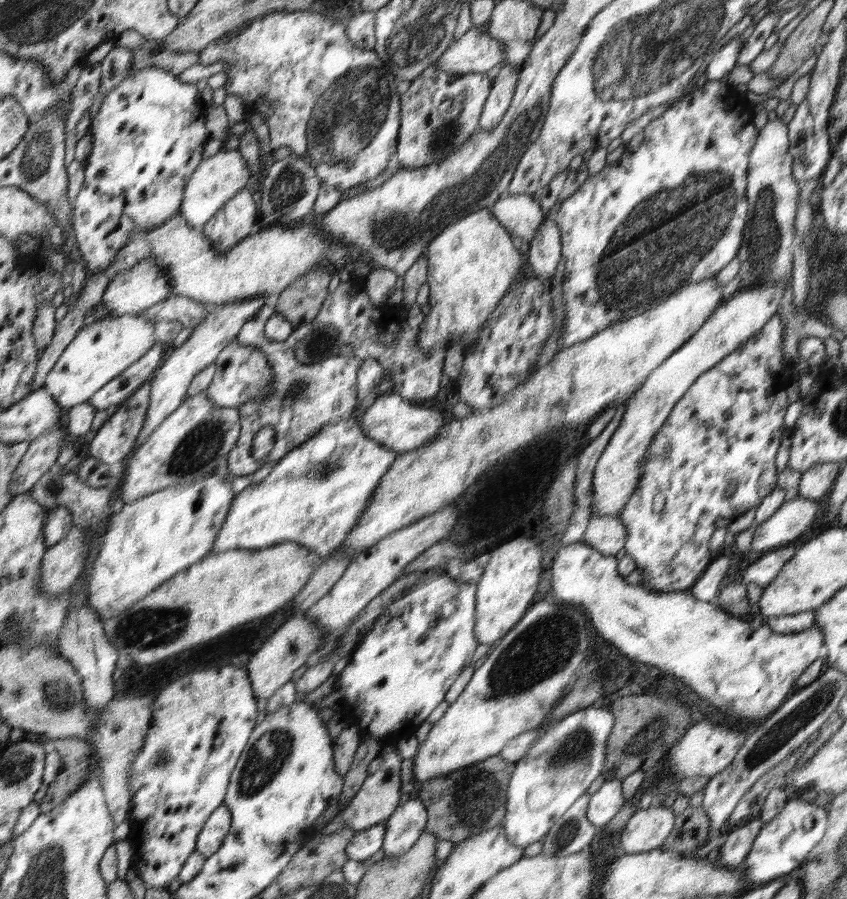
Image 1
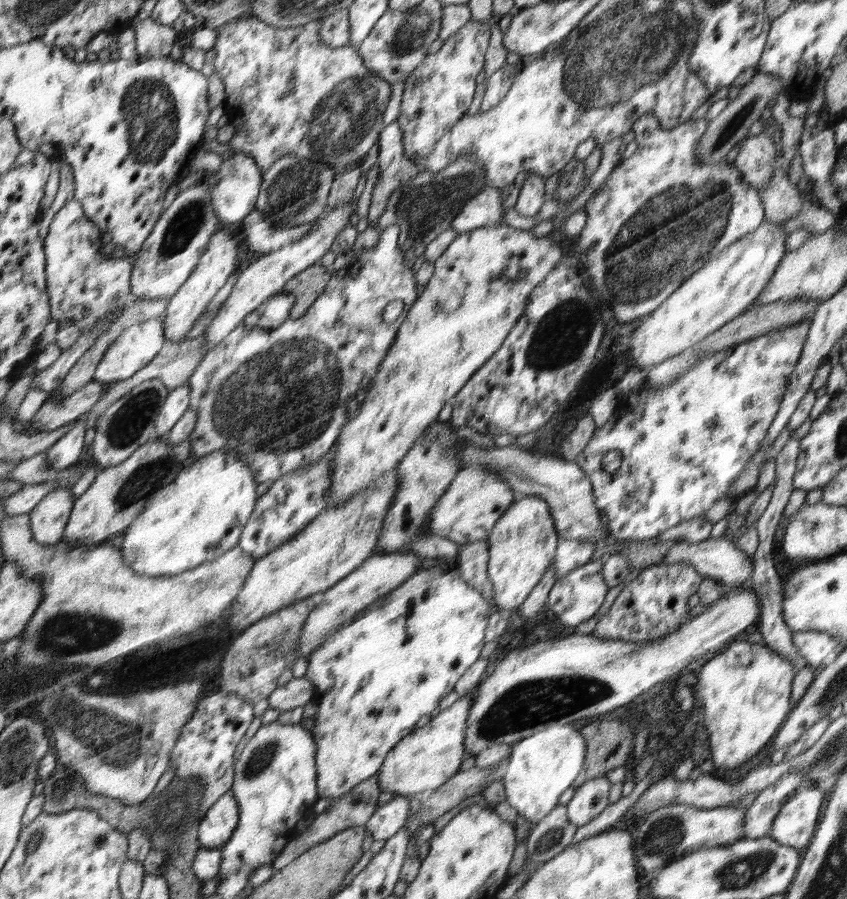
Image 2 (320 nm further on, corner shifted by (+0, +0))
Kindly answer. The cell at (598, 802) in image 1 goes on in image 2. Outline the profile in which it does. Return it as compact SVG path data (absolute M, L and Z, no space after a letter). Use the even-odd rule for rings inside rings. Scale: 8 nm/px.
M606 776L596 777L578 786L572 800L566 804L568 822L582 827L597 818L609 806L611 786Z

